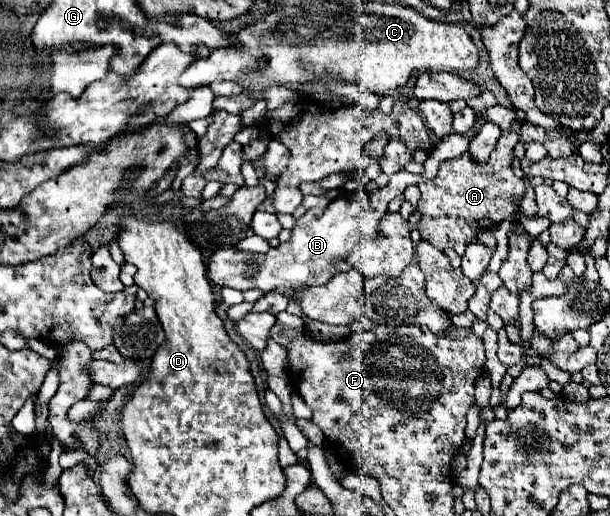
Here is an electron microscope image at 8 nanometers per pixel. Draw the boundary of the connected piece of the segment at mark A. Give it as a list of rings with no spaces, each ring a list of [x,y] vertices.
[[[502,133],[486,165],[476,163],[472,155],[466,151],[456,159],[444,161],[434,181],[418,185],[422,193],[418,201],[418,211],[422,213],[418,231],[422,239],[426,239],[430,245],[438,249],[450,247],[456,249],[458,255],[462,255],[466,245],[476,239],[476,233],[480,229],[488,229],[512,217],[512,209],[520,205],[526,193],[526,183],[512,173],[512,149],[518,141],[518,133]]]

